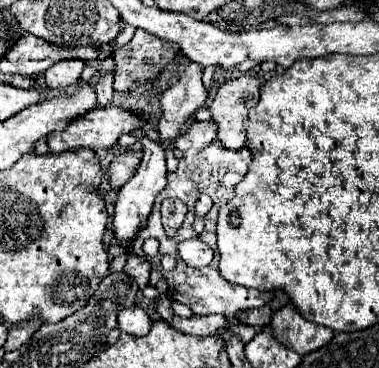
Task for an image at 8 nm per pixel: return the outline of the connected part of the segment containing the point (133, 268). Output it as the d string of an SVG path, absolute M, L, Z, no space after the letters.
M130 254L128 260L126 260L126 264L124 264L124 272L136 280L136 284L140 286L140 290L148 286L150 270L152 270L150 262L146 258L138 256L138 254Z

